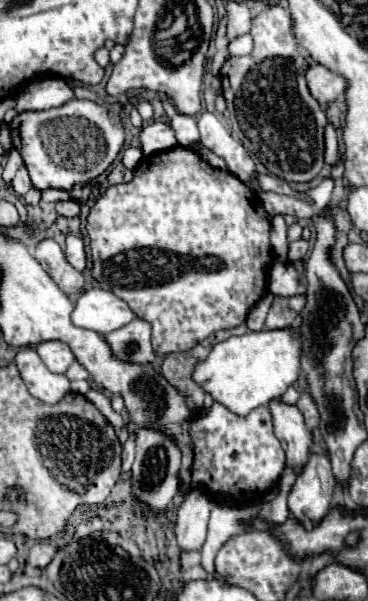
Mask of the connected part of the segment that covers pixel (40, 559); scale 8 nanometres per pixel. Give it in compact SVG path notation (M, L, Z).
M38 542L30 548L28 552L28 562L36 568L46 568L52 560L52 556L56 554L56 548L52 548L50 544L46 542Z

